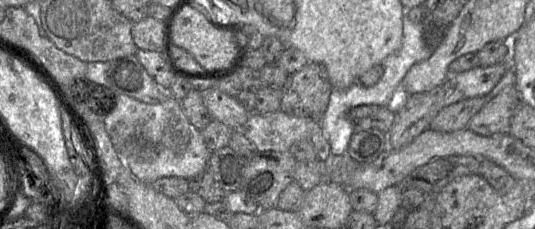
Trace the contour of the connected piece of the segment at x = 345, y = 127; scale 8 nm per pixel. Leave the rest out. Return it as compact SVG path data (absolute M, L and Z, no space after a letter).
M404 19L401 47L381 63L384 73L381 79L373 86L353 84L346 89L333 88L328 107L320 119L321 128L330 143L331 155L341 156L347 153L348 144L355 129L353 122L348 118L350 109L361 105L394 106L402 99L402 81L408 70L418 62L428 59L432 51L423 42L422 24Z

